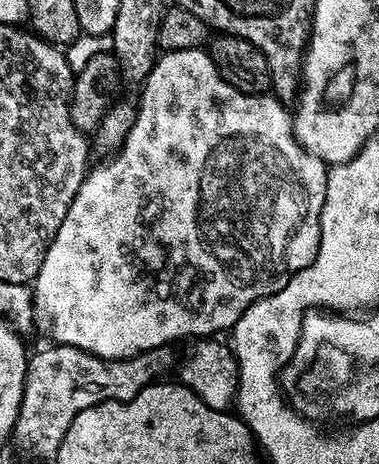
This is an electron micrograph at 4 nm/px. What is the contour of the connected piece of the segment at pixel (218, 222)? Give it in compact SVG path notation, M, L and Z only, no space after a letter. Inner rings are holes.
M204 48L161 53L148 77L143 79L142 86L144 91L140 94L130 132L109 157L113 157L109 162L101 166L93 165L85 174L66 212L66 220L62 220L42 260L42 268L38 268L34 279L34 306L39 313L40 310L44 313L52 329L51 341L85 350L99 358L129 358L147 350L167 347L172 344L168 342L176 342L179 338L200 340L205 336L219 335L219 330L231 331L232 325L242 316L239 309L232 310L232 292L236 299L249 303L286 288L288 281L314 260L320 243L320 217L322 204L326 200L329 167L302 148L292 132L292 114L285 103L271 93L238 92L238 88L234 88L218 72L212 57ZM246 256L250 256L248 260L254 260L248 266L244 266Z

